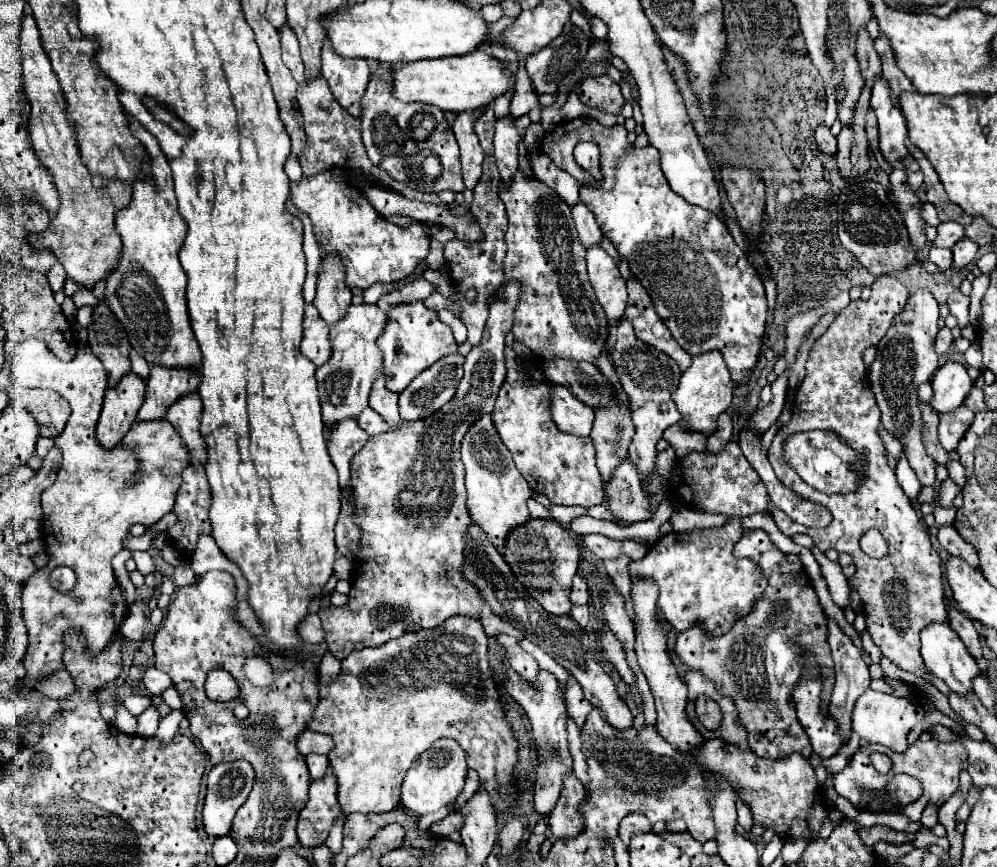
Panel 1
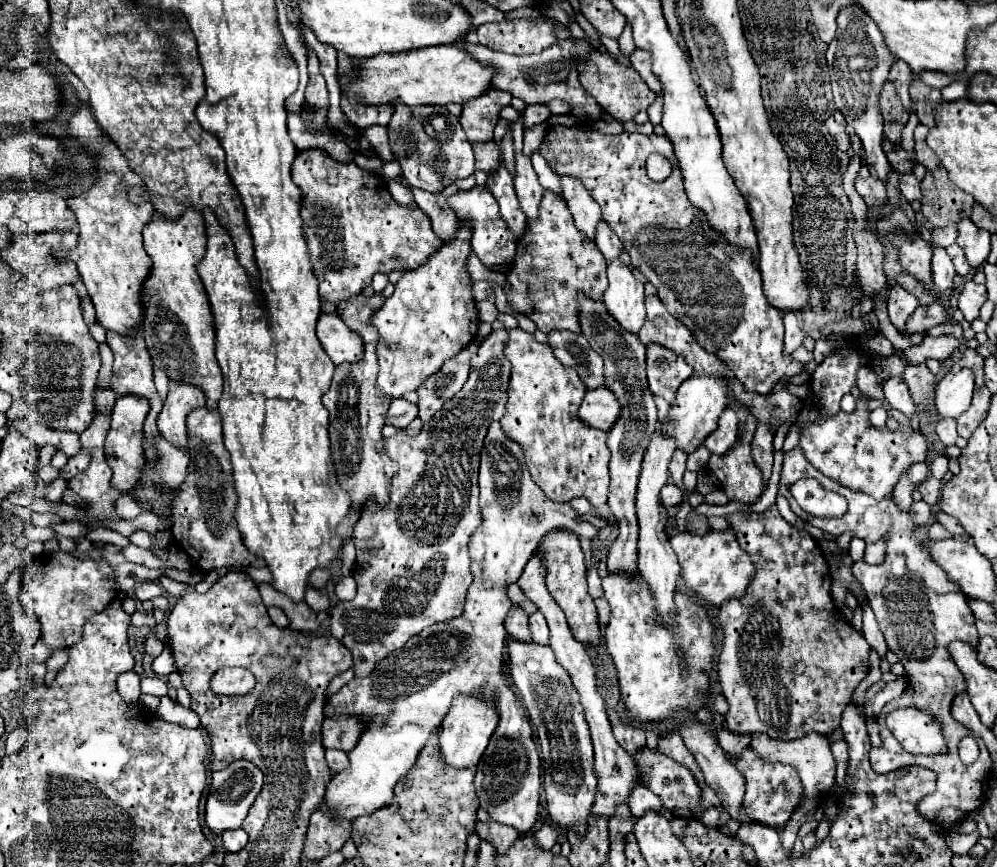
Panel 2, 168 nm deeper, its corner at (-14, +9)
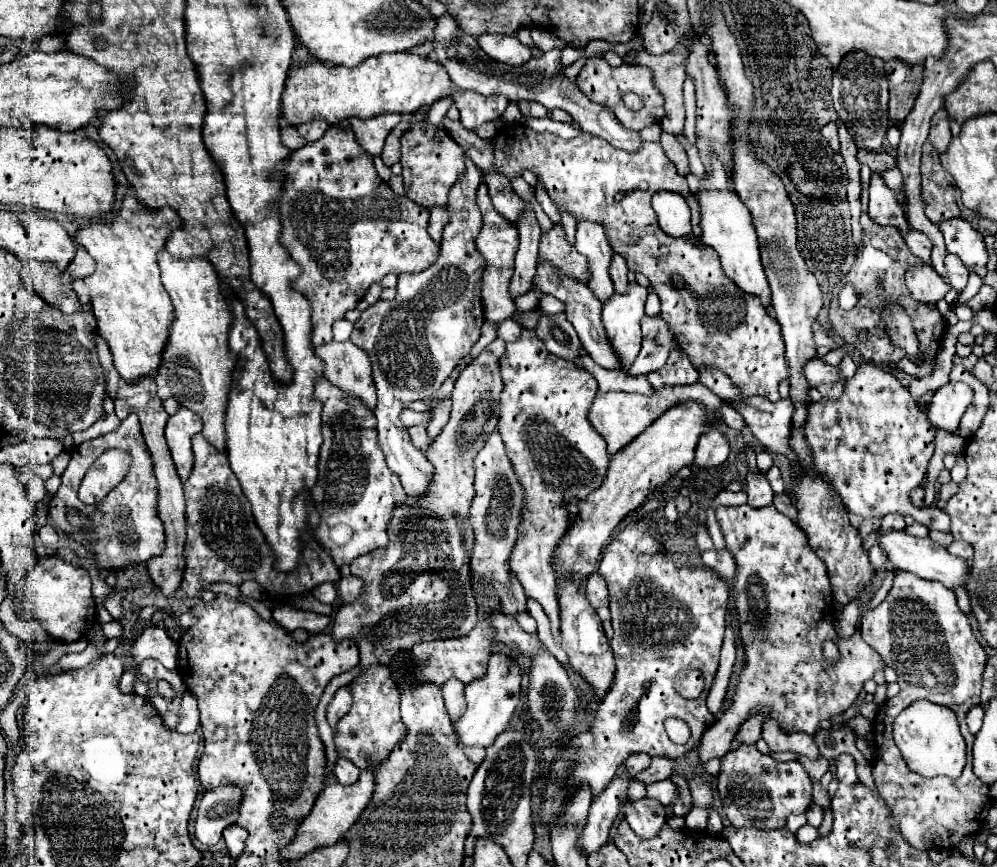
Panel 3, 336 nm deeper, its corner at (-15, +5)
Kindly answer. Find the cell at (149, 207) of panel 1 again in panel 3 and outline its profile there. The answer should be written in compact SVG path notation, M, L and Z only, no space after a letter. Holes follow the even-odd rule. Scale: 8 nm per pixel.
M160 250L158 264L162 270L162 284L170 294L176 314L162 364L154 374L158 398L162 402L174 398L180 406L196 412L204 422L202 436L218 452L226 452L224 414L228 406L232 372L238 366L238 356L228 348L228 330L234 318L230 304L220 290L216 270L210 262L206 262L206 258L178 260L166 250Z

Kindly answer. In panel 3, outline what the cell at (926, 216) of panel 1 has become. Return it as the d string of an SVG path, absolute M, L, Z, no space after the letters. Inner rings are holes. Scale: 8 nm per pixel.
M898 168L884 170L884 172L882 172L882 178L884 178L884 182L888 184L888 188L892 188L892 190L902 190L902 176L900 176L900 170L898 170Z

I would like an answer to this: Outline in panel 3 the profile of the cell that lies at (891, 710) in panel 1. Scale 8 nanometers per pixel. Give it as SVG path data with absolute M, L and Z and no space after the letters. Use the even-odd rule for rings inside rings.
M916 700L894 720L894 740L908 768L924 778L958 778L962 774L966 762L966 744L958 728L956 714L950 708L938 706L930 700Z

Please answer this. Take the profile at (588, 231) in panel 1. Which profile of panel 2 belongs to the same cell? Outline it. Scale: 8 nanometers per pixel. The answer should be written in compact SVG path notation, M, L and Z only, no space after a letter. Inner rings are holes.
M601 220L601 222L597 224L595 244L597 244L597 248L603 252L605 260L613 260L613 258L617 258L617 256L621 254L621 250L623 250L621 240L617 238L617 234L609 228L609 224L607 224L605 220Z

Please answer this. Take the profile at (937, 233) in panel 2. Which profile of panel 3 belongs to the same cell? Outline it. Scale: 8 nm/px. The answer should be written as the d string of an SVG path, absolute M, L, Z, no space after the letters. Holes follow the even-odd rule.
M912 230L912 232L906 234L904 242L906 242L906 246L910 248L910 252L912 252L916 258L920 258L922 262L928 262L928 260L930 260L930 248L932 248L932 242L930 242L924 234Z

